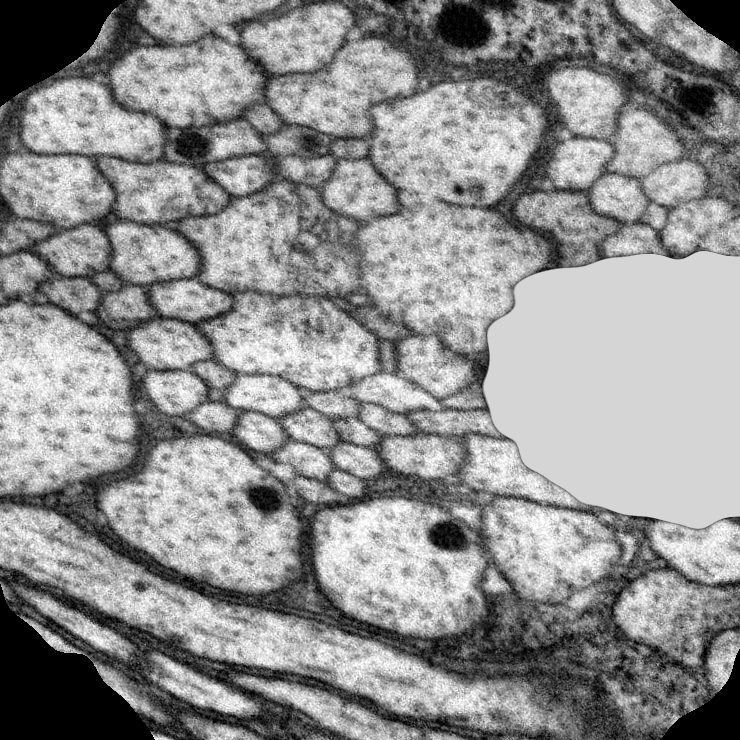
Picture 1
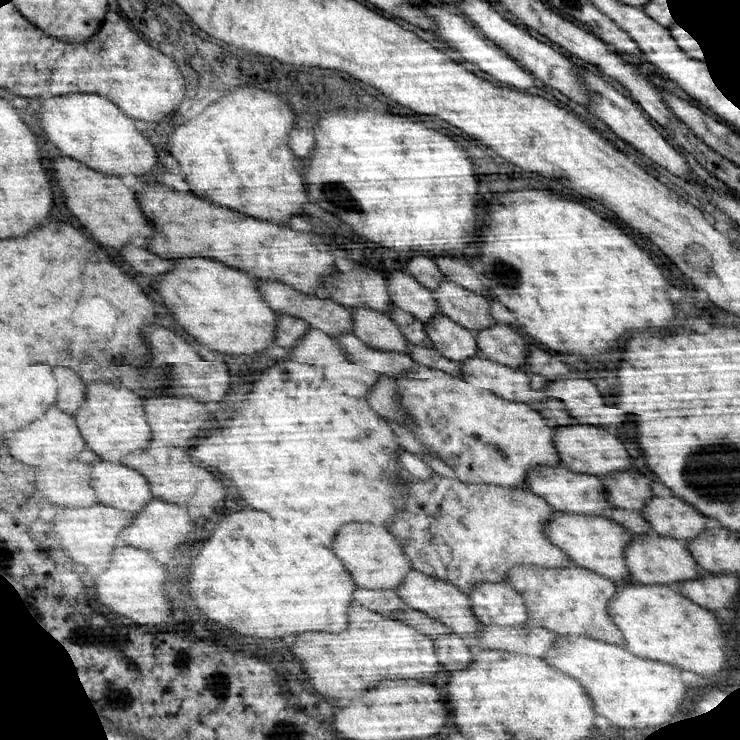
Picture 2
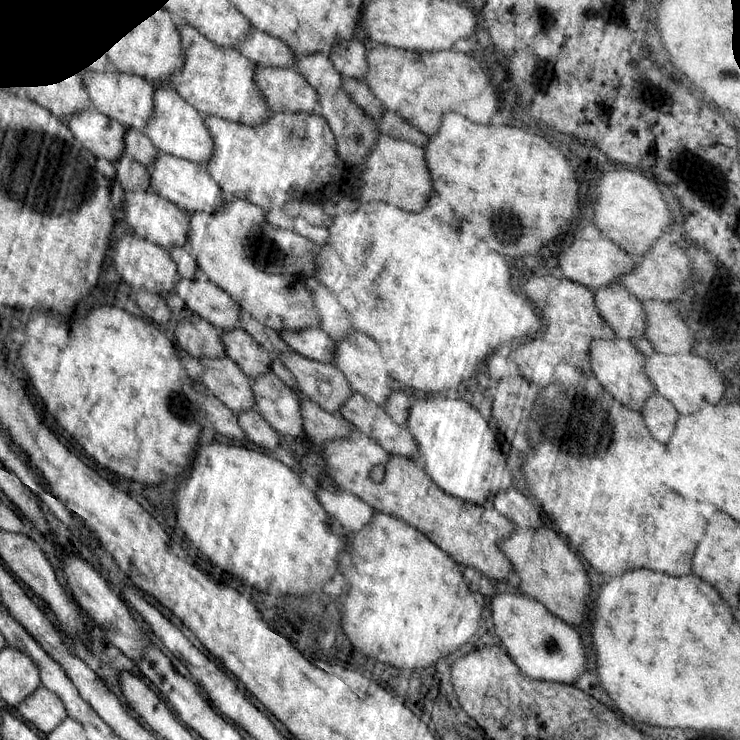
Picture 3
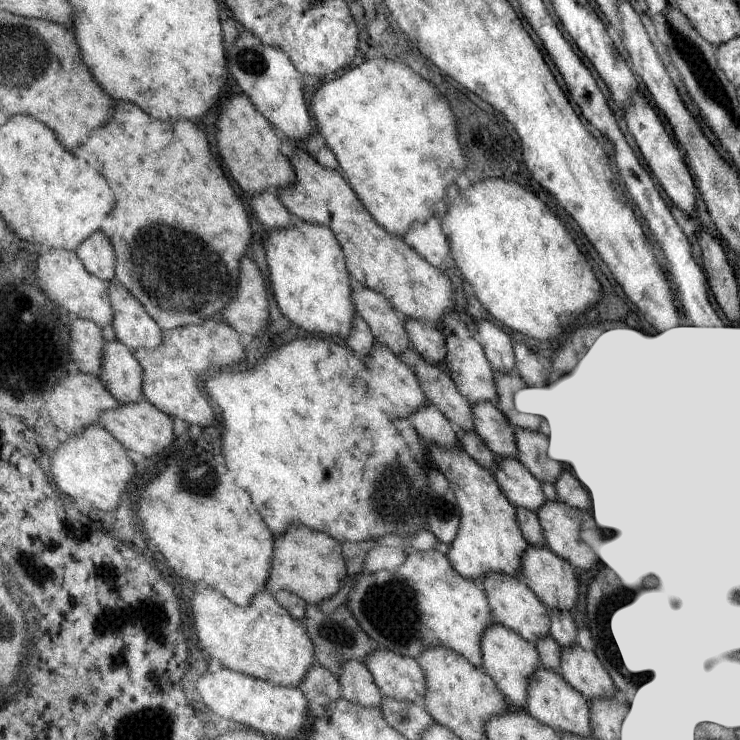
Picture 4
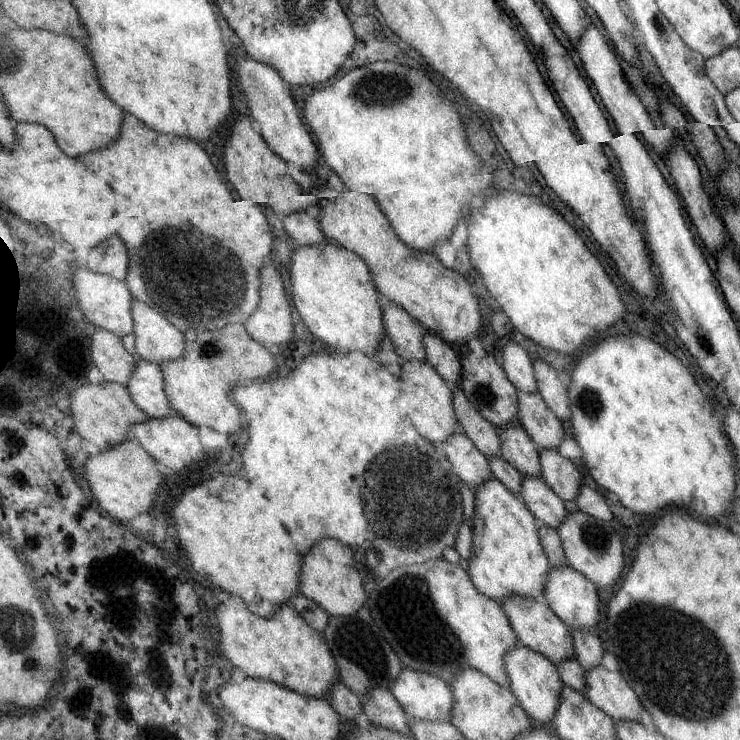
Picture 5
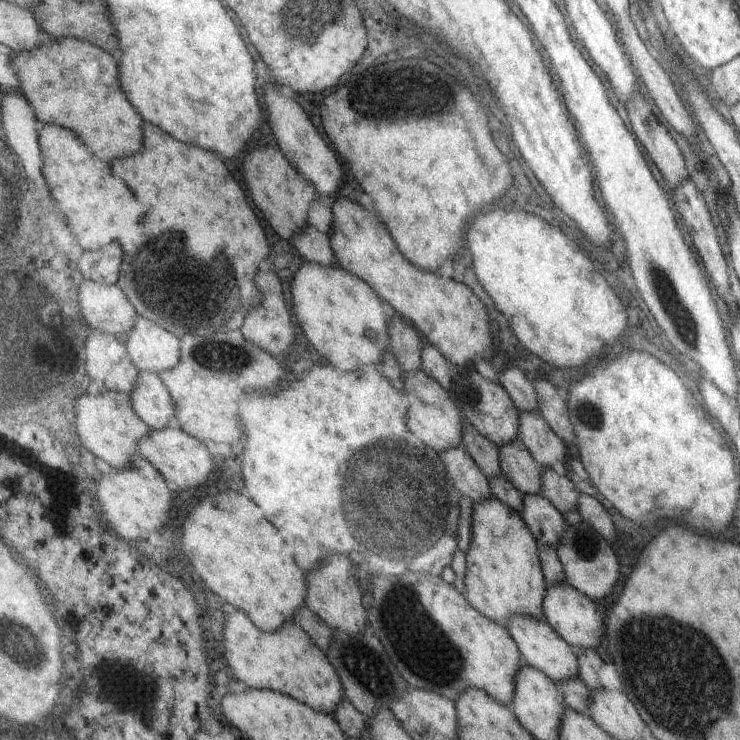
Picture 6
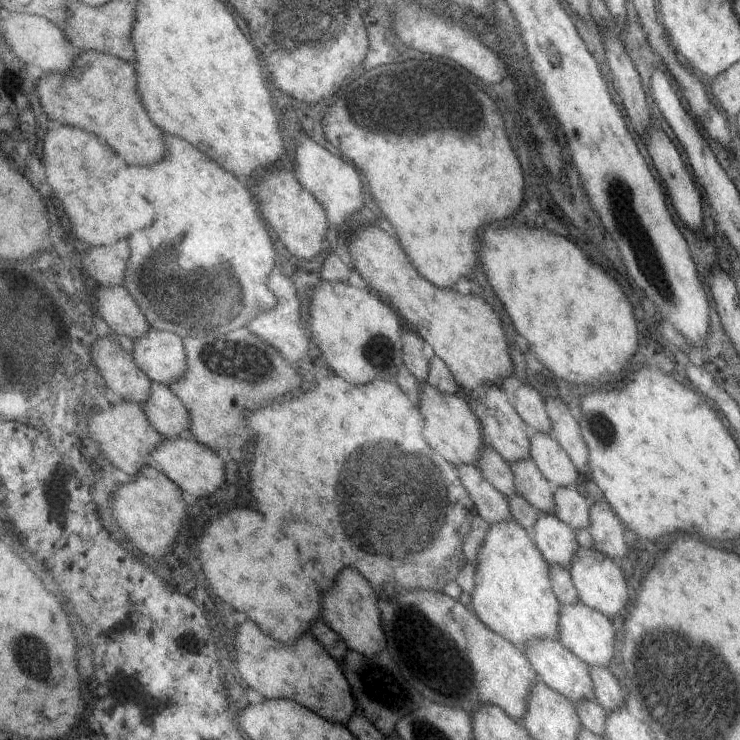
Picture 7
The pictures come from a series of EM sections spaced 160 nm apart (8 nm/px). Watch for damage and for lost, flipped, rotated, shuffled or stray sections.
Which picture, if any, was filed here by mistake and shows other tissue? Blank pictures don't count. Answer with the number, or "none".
none

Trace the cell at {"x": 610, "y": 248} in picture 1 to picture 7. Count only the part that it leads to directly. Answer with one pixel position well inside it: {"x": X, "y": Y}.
{"x": 161, "y": 355}

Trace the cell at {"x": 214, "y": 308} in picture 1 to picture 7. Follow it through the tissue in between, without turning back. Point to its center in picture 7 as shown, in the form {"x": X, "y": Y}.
{"x": 560, "y": 669}

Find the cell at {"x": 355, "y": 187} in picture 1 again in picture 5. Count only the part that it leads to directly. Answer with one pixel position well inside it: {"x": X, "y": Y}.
{"x": 327, "y": 576}

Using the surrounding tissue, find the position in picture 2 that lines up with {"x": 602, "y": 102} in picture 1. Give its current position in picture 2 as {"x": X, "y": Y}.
{"x": 94, "y": 580}

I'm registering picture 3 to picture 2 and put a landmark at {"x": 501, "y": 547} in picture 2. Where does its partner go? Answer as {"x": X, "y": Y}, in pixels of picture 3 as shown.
{"x": 287, "y": 163}

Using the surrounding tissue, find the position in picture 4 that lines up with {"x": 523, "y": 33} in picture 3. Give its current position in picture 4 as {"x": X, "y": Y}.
{"x": 136, "y": 655}

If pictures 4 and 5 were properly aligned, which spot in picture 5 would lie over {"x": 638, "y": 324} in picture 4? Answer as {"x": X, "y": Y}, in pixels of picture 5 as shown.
{"x": 648, "y": 323}

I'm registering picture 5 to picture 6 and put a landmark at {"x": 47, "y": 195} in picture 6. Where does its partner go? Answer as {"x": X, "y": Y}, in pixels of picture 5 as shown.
{"x": 37, "y": 196}

